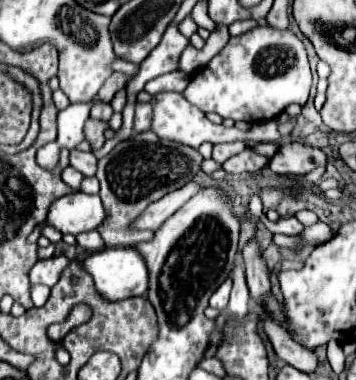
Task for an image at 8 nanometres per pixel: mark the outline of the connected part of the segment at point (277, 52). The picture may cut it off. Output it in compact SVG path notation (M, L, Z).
M271 26L253 28L237 38L229 38L227 46L203 68L199 70L189 86L185 88L185 98L193 102L199 110L215 112L221 118L245 120L249 124L257 120L273 120L277 118L289 104L305 104L311 88L311 70L307 62L307 50L303 42L291 30L273 30Z

